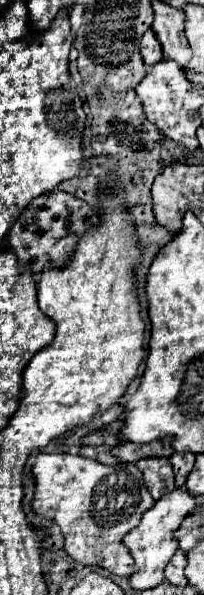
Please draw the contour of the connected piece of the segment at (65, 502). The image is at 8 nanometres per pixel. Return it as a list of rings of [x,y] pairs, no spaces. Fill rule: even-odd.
[[[41,452],[33,464],[33,476],[33,508],[61,528],[65,550],[73,560],[107,568],[117,576],[131,576],[135,572],[137,566],[123,546],[123,536],[133,530],[141,514],[155,504],[143,482],[143,472],[135,464],[105,466],[83,456]]]

